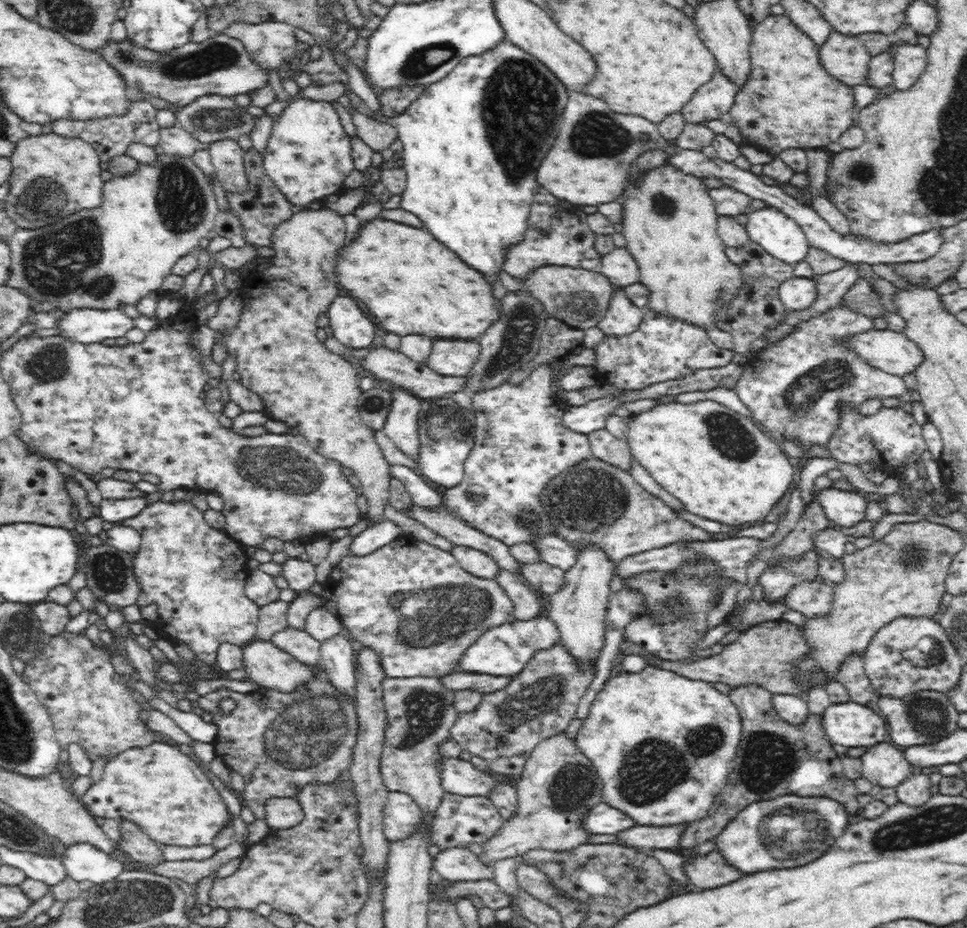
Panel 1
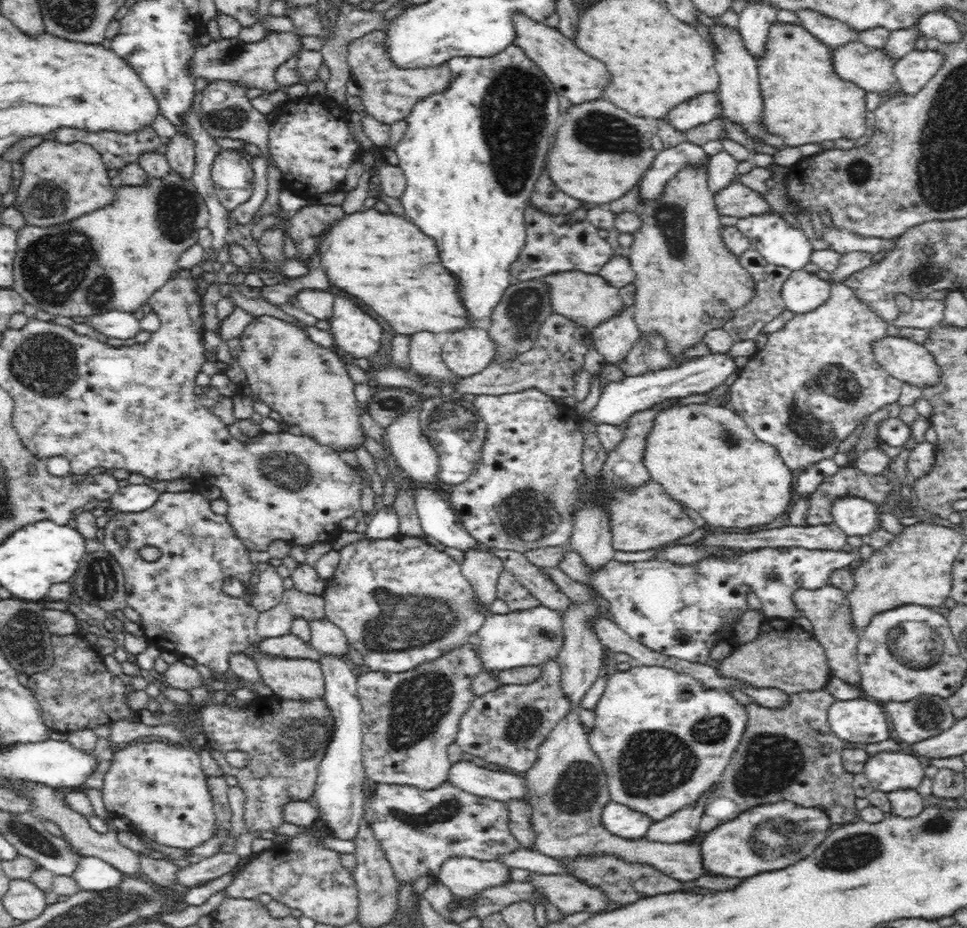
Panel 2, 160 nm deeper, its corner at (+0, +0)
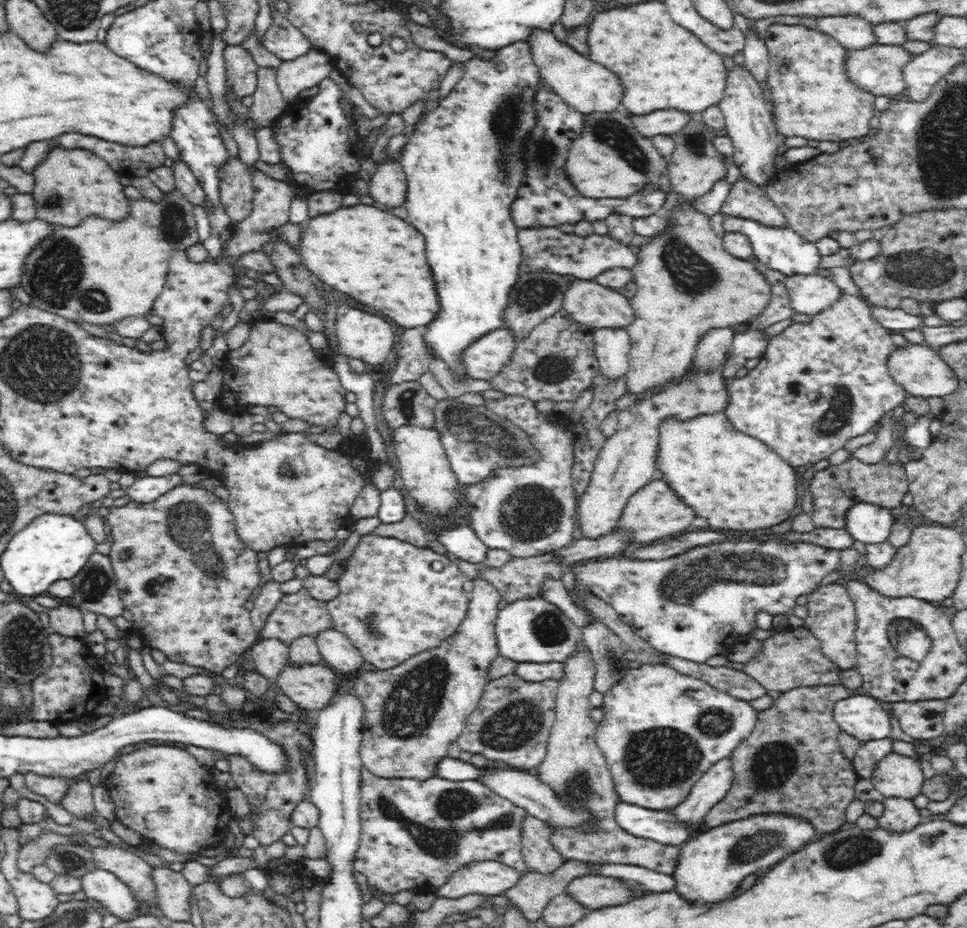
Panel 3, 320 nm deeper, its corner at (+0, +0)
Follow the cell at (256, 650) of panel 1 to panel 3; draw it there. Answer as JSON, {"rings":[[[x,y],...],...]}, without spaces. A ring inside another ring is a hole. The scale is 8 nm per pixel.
{"rings":[[[289,663],[282,668],[281,674],[278,674],[278,677],[271,682],[277,690],[280,690],[279,692],[289,696],[290,700],[302,709],[317,711],[323,709],[332,698],[338,685],[338,679],[339,673],[324,664],[310,663],[297,666],[294,663]]]}

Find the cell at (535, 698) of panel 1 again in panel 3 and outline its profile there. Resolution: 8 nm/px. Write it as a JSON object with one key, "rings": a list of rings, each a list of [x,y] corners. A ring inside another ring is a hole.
{"rings":[[[514,674],[485,684],[480,700],[465,720],[464,731],[456,744],[461,751],[482,754],[514,768],[536,768],[546,754],[550,730],[555,721],[557,680],[526,682]]]}

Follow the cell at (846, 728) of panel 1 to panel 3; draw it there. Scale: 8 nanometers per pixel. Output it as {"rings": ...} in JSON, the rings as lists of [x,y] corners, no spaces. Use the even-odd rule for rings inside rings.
{"rings":[[[852,694],[836,701],[833,717],[841,733],[856,738],[860,743],[890,739],[890,714],[880,701],[870,695]]]}

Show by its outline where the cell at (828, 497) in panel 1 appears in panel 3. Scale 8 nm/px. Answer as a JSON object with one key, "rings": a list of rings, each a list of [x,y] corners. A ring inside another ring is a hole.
{"rings":[[[857,502],[849,507],[844,516],[843,528],[853,540],[879,543],[887,539],[894,524],[892,510],[867,502]]]}

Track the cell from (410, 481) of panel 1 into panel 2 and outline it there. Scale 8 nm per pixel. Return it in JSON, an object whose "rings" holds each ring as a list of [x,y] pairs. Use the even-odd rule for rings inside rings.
{"rings":[[[423,484],[423,486],[416,486],[412,493],[425,535],[432,536],[438,542],[461,551],[474,549],[475,538],[465,529],[465,526],[462,526],[456,513],[448,509],[440,487]]]}

